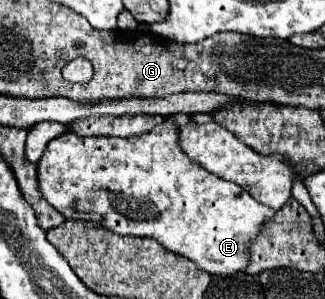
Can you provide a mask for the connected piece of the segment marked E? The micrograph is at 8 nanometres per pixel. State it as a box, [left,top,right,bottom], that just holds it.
[38,120,274,276]

